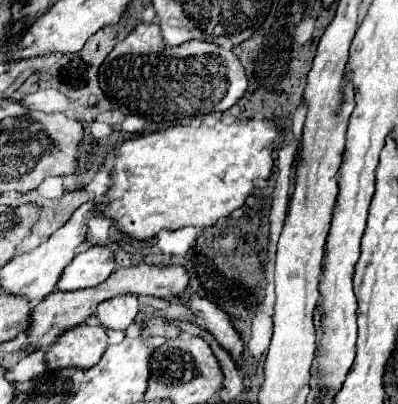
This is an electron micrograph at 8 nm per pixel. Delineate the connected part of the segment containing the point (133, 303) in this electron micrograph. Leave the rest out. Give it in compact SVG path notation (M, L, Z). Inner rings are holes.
M114 296L114 300L104 300L98 306L96 318L102 326L110 330L126 330L134 322L138 312L140 312L138 296Z

